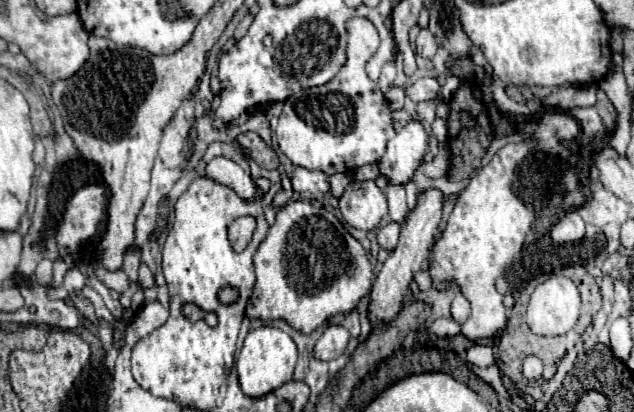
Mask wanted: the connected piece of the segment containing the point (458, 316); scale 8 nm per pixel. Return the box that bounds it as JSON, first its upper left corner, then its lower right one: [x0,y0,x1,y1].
[450,292,470,324]

